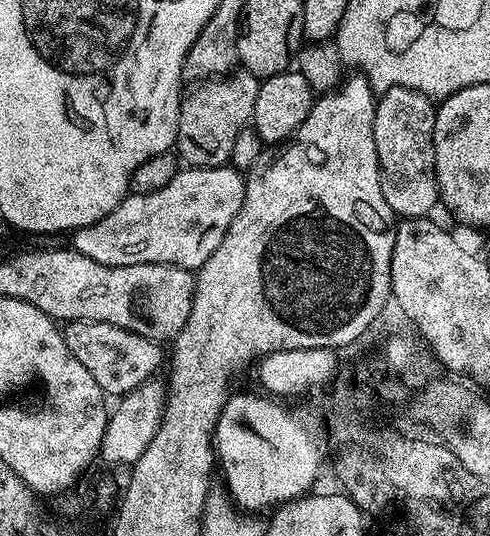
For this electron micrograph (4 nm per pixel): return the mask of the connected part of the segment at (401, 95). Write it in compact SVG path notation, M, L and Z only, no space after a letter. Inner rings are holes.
M396 86L384 91L376 99L375 152L381 169L383 200L391 204L398 219L423 218L432 215L439 206L437 173L435 172L435 116L434 99L418 90Z

